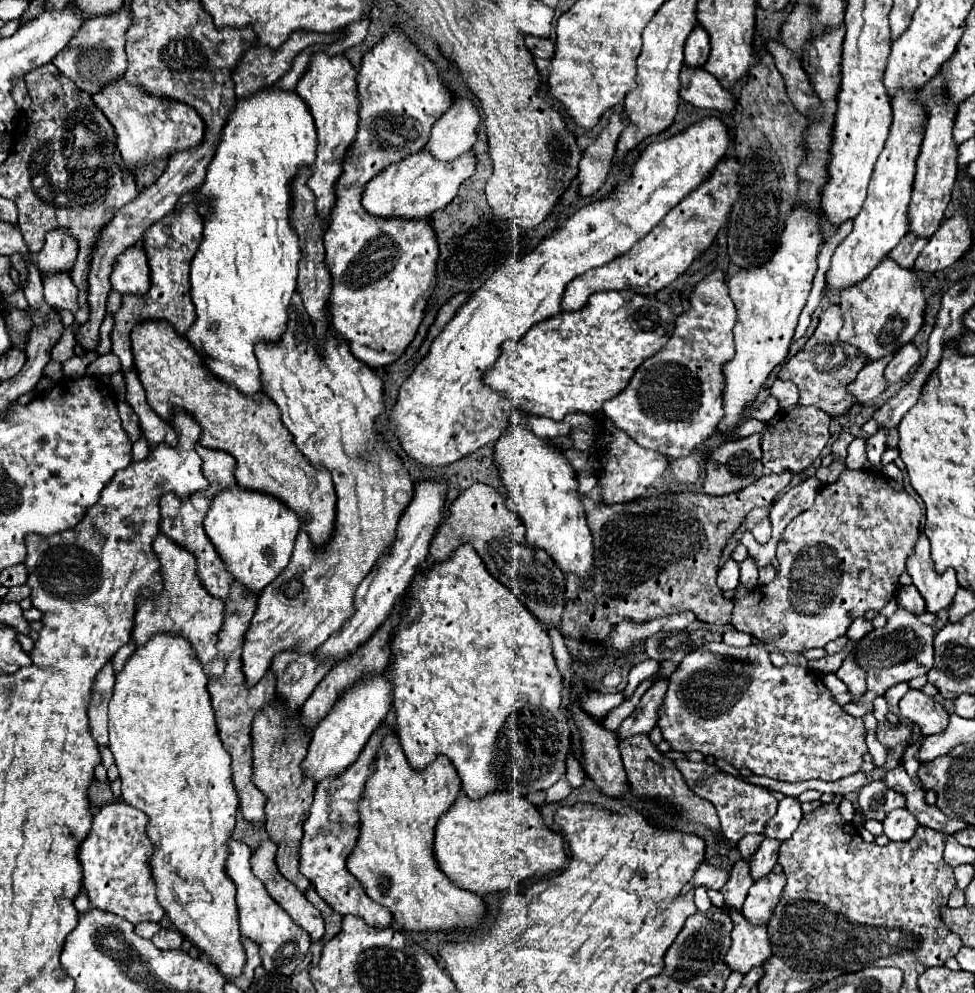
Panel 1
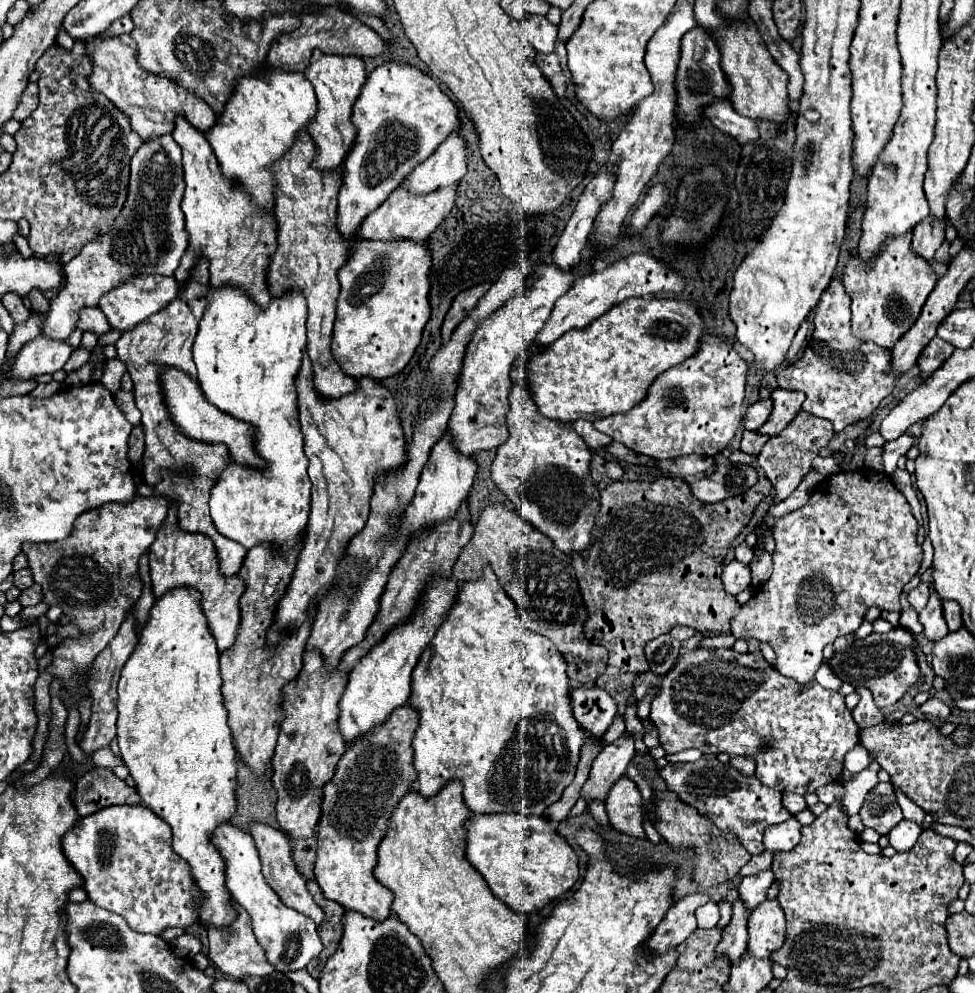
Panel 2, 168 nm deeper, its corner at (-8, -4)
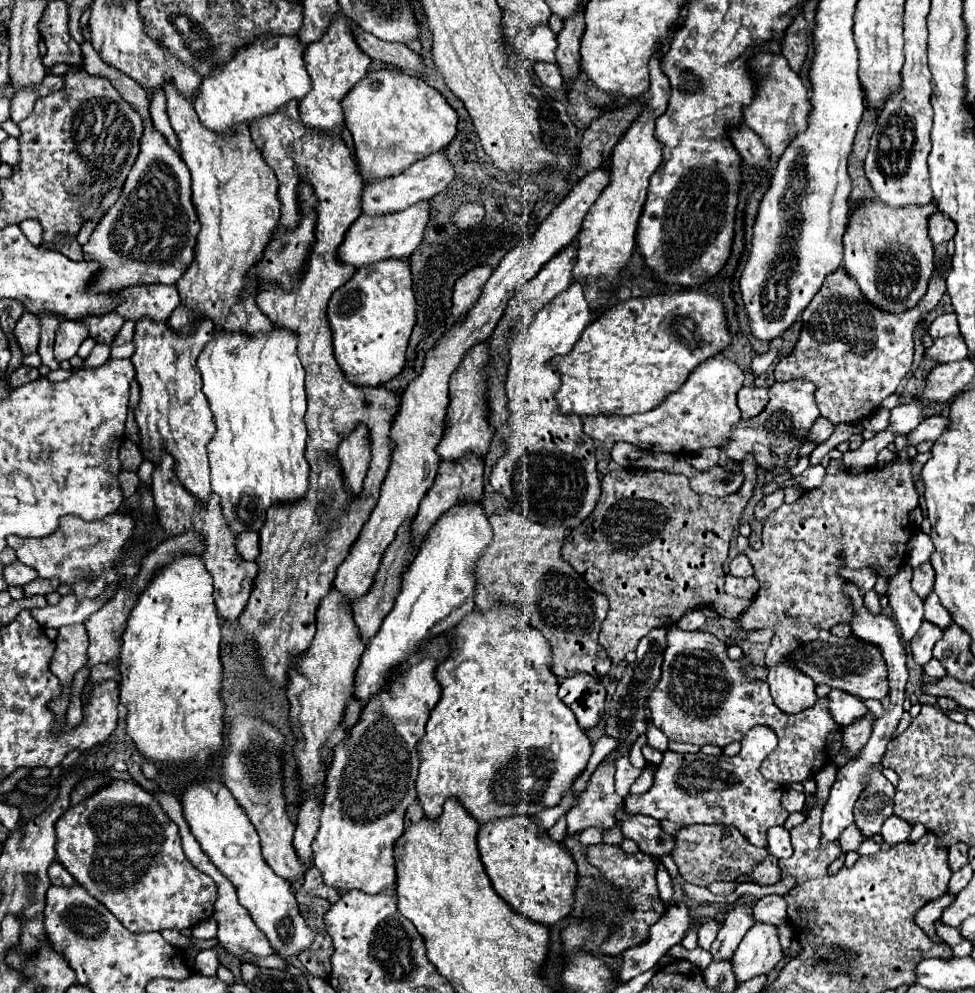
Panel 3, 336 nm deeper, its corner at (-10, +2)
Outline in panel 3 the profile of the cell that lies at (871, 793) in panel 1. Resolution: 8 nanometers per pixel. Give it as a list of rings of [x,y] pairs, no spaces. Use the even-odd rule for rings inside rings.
[[[875,770],[869,774],[869,784],[855,804],[855,824],[869,838],[881,830],[889,816],[893,816],[893,806],[895,786]]]

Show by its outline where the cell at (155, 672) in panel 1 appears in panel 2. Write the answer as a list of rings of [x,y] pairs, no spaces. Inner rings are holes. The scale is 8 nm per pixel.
[[[181,586],[155,600],[147,622],[139,630],[139,642],[121,670],[117,710],[117,740],[121,758],[137,782],[137,792],[141,794],[143,804],[171,826],[173,850],[189,862],[193,878],[203,892],[199,922],[205,928],[229,926],[235,918],[235,910],[231,910],[231,894],[223,878],[223,858],[217,848],[211,846],[209,838],[219,824],[227,822],[235,814],[237,764],[231,728],[227,724],[227,710],[221,696],[219,650],[201,608],[201,592]]]

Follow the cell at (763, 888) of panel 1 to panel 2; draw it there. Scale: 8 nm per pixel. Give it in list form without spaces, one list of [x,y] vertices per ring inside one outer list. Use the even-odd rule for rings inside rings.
[[[775,900],[759,904],[747,922],[747,954],[755,958],[769,958],[783,946],[785,940],[785,916]]]

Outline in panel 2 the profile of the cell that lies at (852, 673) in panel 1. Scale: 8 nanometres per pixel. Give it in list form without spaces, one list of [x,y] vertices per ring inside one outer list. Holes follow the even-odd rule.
[[[857,688],[857,694],[859,694],[861,700],[859,700],[857,708],[853,710],[853,718],[855,718],[857,726],[859,726],[859,730],[867,730],[869,726],[881,724],[881,722],[885,720],[885,716],[883,716],[883,712],[875,706],[873,696],[869,694],[869,690],[867,690],[867,688]]]

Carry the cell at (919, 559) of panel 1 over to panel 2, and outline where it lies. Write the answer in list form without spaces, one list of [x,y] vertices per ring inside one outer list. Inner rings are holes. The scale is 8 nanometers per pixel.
[[[931,592],[931,598],[929,598],[927,606],[919,612],[919,622],[923,624],[925,638],[931,640],[931,642],[937,642],[945,634],[949,634],[945,618],[943,618],[943,610],[941,610],[941,600],[935,592]]]

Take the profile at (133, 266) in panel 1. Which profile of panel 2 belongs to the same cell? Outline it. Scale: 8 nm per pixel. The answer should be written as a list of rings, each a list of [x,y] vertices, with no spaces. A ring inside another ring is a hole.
[[[131,276],[123,286],[107,292],[101,300],[99,300],[99,308],[105,314],[109,326],[113,330],[125,332],[131,330],[137,322],[149,318],[151,314],[155,314],[157,310],[165,308],[173,298],[177,298],[179,294],[179,286],[175,282],[175,278],[167,278],[167,276]]]

